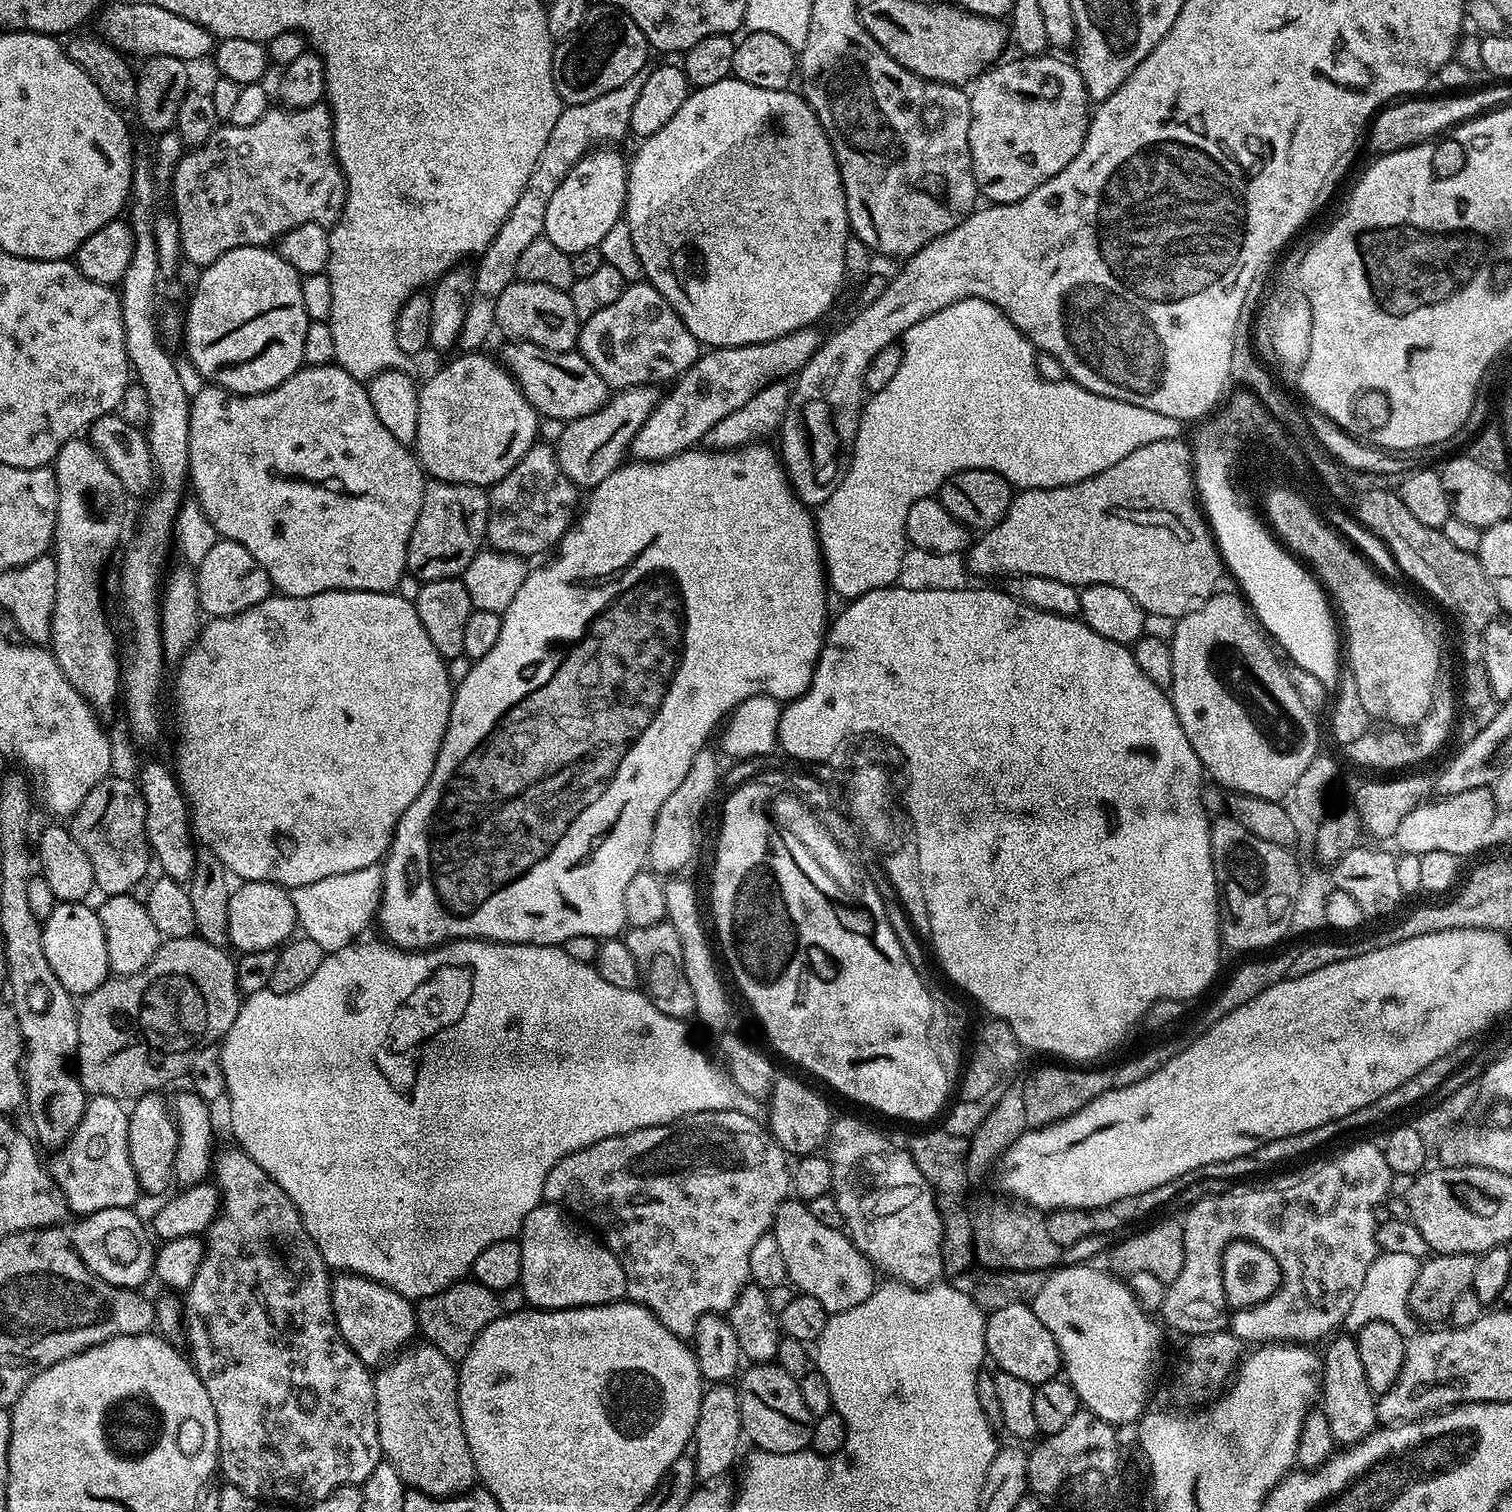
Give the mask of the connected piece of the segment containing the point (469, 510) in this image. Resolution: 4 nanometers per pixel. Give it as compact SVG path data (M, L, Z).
M432 480L424 489L422 510L408 543L408 570L421 582L455 580L460 578L472 559L478 556L488 535L488 492L476 484L451 484L445 480Z

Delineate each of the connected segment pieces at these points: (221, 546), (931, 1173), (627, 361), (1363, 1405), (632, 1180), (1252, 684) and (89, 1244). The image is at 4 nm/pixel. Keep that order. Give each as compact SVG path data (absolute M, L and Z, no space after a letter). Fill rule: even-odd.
M217 539L216 545L206 553L206 558L195 565L194 571L200 611L208 618L240 614L250 610L250 606L258 606L258 602L274 592L266 570L254 562L254 554L233 540Z
M943 1128L930 1130L924 1134L912 1134L908 1139L906 1151L914 1158L914 1164L918 1166L919 1173L931 1184L933 1191L940 1197L943 1207L943 1242L942 1260L943 1270L947 1277L953 1278L973 1267L975 1263L975 1243L973 1217L958 1204L956 1198L965 1190L968 1181L969 1139L950 1134Z
M632 282L618 302L581 323L578 351L607 384L619 390L635 384L660 386L663 380L675 381L701 356L702 345L654 285Z
M1343 1335L1329 1339L1328 1349L1323 1349L1322 1352L1322 1415L1329 1422L1335 1443L1347 1446L1369 1436L1377 1427L1378 1421L1376 1396L1366 1382L1366 1370L1362 1370L1362 1358L1358 1358L1356 1341L1351 1335Z
M743 1110L735 1111L695 1112L683 1116L680 1120L672 1120L669 1124L639 1128L621 1136L611 1136L562 1158L553 1166L550 1174L546 1174L544 1200L550 1204L559 1204L561 1208L575 1214L581 1221L589 1220L584 1222L591 1225L603 1237L610 1251L620 1259L620 1265L626 1274L627 1299L633 1304L641 1304L643 1308L649 1308L658 1318L658 1322L666 1326L666 1330L681 1338L691 1338L696 1333L696 1323L700 1317L711 1312L724 1314L735 1306L738 1294L750 1280L750 1250L754 1250L754 1242L758 1242L758 1238L769 1235L772 1222L776 1219L778 1206L790 1196L790 1160L784 1149L765 1125L748 1118Z
M1222 592L1211 596L1198 610L1187 612L1185 616L1179 617L1175 621L1176 629L1173 630L1172 636L1170 635L1172 657L1174 658L1174 678L1170 689L1172 705L1178 714L1178 722L1182 722L1182 730L1186 730L1186 738L1190 738L1190 746L1194 746L1194 754L1198 754L1201 766L1204 767L1205 773L1211 779L1213 776L1222 787L1232 788L1228 790L1236 794L1283 801L1284 795L1287 797L1293 791L1302 772L1310 766L1311 760L1318 754L1319 748L1316 747L1320 744L1320 732L1316 729L1316 720L1312 717L1311 710L1304 705L1299 690L1292 685L1287 670L1280 665L1281 657L1278 655L1277 649L1273 647L1269 637L1262 631L1261 625L1254 619L1245 597L1240 594L1231 596L1228 592Z
M132 1208L89 1212L70 1228L70 1239L84 1265L98 1278L116 1288L140 1290L154 1272L154 1243L145 1221L143 1224L134 1213Z

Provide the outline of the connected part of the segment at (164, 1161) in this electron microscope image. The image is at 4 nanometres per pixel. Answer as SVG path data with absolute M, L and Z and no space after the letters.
M160 1094L139 1096L128 1112L130 1166L134 1168L134 1178L145 1197L163 1197L169 1191L168 1183L171 1185L174 1180L172 1167L176 1157L178 1134L169 1101L164 1101L162 1097Z

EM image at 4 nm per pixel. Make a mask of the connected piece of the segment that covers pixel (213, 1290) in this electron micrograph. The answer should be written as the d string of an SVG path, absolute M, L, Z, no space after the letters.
M239 1146L231 1147L225 1152L217 1151L214 1156L214 1183L220 1194L220 1210L206 1229L202 1266L198 1266L198 1274L194 1274L194 1282L186 1289L182 1300L186 1344L188 1340L186 1352L198 1378L202 1378L202 1386L206 1386L206 1394L210 1394L210 1402L214 1402L214 1414L218 1418L220 1431L219 1475L224 1475L223 1479L227 1483L238 1486L238 1490L242 1490L242 1494L246 1494L249 1501L275 1502L285 1506L311 1506L322 1502L322 1498L334 1494L334 1490L342 1486L363 1485L364 1480L370 1478L370 1474L382 1462L376 1421L376 1395L372 1385L374 1376L369 1365L360 1361L358 1354L348 1348L348 1343L338 1330L338 1322L332 1309L330 1269L324 1263L324 1255L310 1238L300 1217L300 1211L284 1193L282 1186L278 1186L278 1182L274 1182L274 1178L270 1178L270 1174L266 1174L266 1170L262 1170L262 1166L254 1162L254 1158L250 1158L250 1154L246 1154Z

